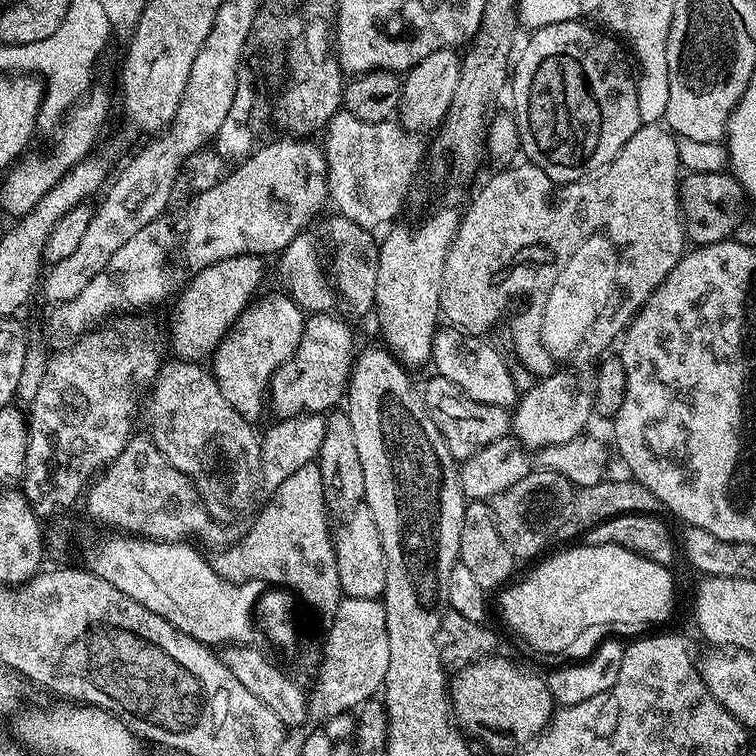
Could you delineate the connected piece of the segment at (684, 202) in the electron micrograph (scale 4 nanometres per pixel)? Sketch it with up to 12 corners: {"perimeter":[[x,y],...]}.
{"perimeter":[[727,171],[688,172],[680,213],[693,245],[729,239],[744,188]]}

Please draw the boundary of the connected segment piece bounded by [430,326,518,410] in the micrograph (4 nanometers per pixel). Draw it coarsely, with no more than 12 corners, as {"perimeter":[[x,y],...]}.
{"perimeter":[[455,326],[437,327],[431,367],[487,404],[511,409],[507,362]]}

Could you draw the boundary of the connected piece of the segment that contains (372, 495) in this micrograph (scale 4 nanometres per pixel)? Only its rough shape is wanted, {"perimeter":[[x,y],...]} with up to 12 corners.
{"perimeter":[[387,347],[355,357],[346,411],[361,459],[365,505],[394,504],[378,400],[414,380]]}

